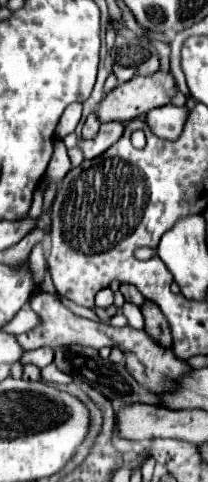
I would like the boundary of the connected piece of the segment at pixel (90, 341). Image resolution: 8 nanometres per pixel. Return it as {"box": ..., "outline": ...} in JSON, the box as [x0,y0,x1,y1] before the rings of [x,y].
{"box":[16,291,192,393],"outline":[[[40,291],[36,297],[32,297],[30,307],[32,307],[32,311],[36,311],[42,317],[42,325],[30,333],[16,337],[24,351],[38,349],[38,347],[58,349],[58,347],[68,347],[68,345],[84,345],[84,347],[92,347],[92,349],[118,347],[124,353],[124,361],[126,361],[126,367],[132,373],[132,377],[136,377],[136,381],[140,381],[140,385],[144,385],[152,393],[166,393],[172,389],[166,383],[168,379],[180,381],[180,377],[186,377],[188,373],[192,373],[192,367],[186,361],[180,361],[172,349],[160,349],[156,345],[156,341],[152,341],[144,329],[112,327],[102,321],[90,321],[84,317],[78,317],[70,309],[66,309],[56,295],[50,295],[46,291]]]}

